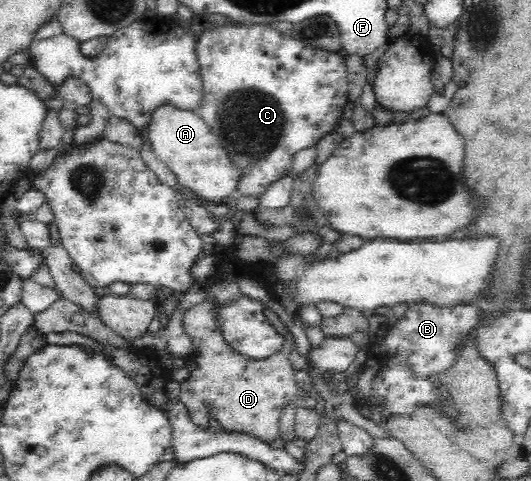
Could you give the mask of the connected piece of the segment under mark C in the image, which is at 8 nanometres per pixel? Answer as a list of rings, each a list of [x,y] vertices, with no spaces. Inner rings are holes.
[[[243,23],[241,26],[223,25],[223,27],[207,29],[207,31],[203,31],[203,35],[196,41],[196,55],[202,77],[202,100],[199,107],[197,107],[197,113],[207,122],[210,132],[218,138],[220,145],[231,160],[231,165],[234,165],[240,171],[236,185],[237,191],[241,193],[240,195],[257,197],[259,199],[271,184],[283,179],[283,177],[287,177],[292,168],[295,154],[302,149],[314,146],[316,143],[319,143],[322,137],[335,131],[337,122],[342,118],[343,109],[350,101],[348,96],[346,57],[343,57],[338,52],[328,52],[327,50],[307,46],[305,43],[297,41],[297,39],[291,39],[289,31],[287,33],[279,33],[277,29],[271,29],[271,25],[253,23],[247,25]]]

